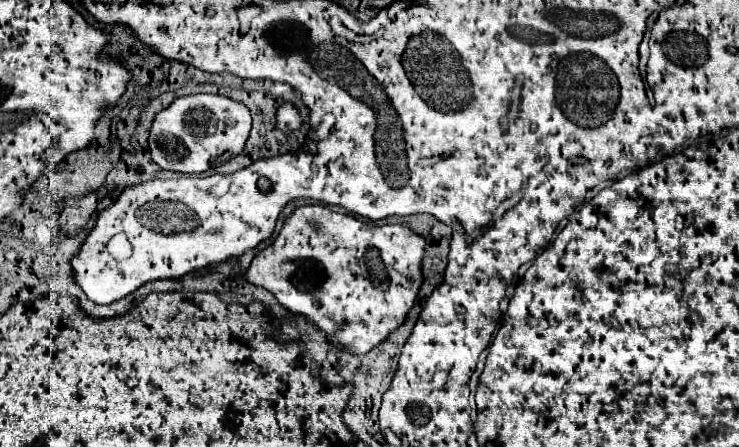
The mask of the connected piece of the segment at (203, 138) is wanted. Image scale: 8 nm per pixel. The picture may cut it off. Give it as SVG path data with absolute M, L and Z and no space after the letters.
M191 94L175 98L169 108L161 110L149 130L151 160L163 170L181 174L201 174L217 166L227 154L241 154L251 130L249 108L237 100L217 94Z

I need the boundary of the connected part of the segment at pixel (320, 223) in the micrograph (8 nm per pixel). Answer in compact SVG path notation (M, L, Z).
M305 204L305 206L297 208L297 210L285 220L285 224L283 224L283 234L279 234L271 246L267 246L265 250L261 250L261 252L253 258L253 262L251 262L251 266L247 268L247 272L245 272L243 278L245 278L249 284L253 284L253 286L261 286L261 288L269 290L269 292L277 298L277 302L279 302L285 310L289 310L291 314L295 314L295 316L305 316L311 326L315 326L317 330L321 330L321 332L327 334L329 344L333 344L335 348L341 348L343 352L353 354L353 356L365 356L371 348L375 348L375 346L379 346L383 340L387 340L387 336L389 336L391 332L395 332L395 330L405 322L409 310L415 306L417 296L419 296L419 290L421 290L421 284L423 284L423 270L421 270L423 256L425 256L425 240L423 240L423 236L415 234L415 232L409 230L407 226L401 226L401 224L373 226L373 224L365 224L365 222L361 222L361 220L349 216L349 214L333 212L333 210L329 210L327 206L321 206L321 204L313 204L313 206L311 206L311 204Z

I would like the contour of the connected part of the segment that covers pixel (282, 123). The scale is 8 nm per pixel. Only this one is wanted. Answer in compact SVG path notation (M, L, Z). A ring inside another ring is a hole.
M283 104L277 110L277 128L281 130L297 130L301 126L301 116L291 104Z

